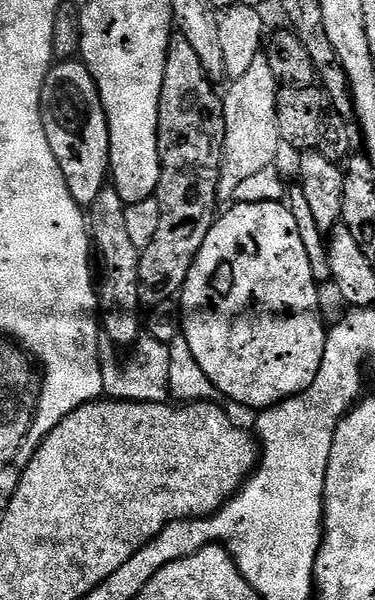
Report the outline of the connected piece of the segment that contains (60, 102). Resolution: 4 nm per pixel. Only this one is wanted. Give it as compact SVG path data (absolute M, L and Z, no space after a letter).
M82 59L61 60L52 63L41 90L41 118L45 138L53 146L53 158L65 174L69 194L81 206L89 206L103 188L108 187L111 170L111 139L109 122L99 97L93 74L89 74Z

